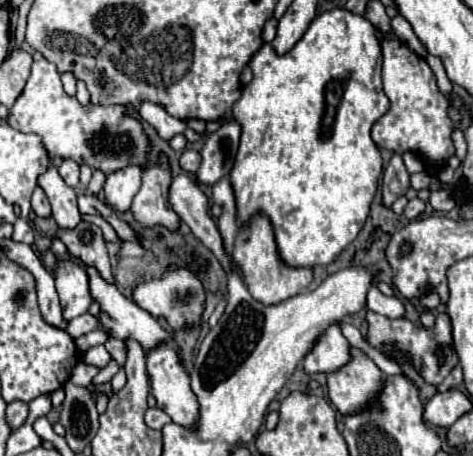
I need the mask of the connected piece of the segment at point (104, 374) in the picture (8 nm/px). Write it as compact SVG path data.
M111 359L109 364L100 370L98 376L92 380L93 384L102 384L102 382L110 382L113 376L118 372L119 366L114 359Z

